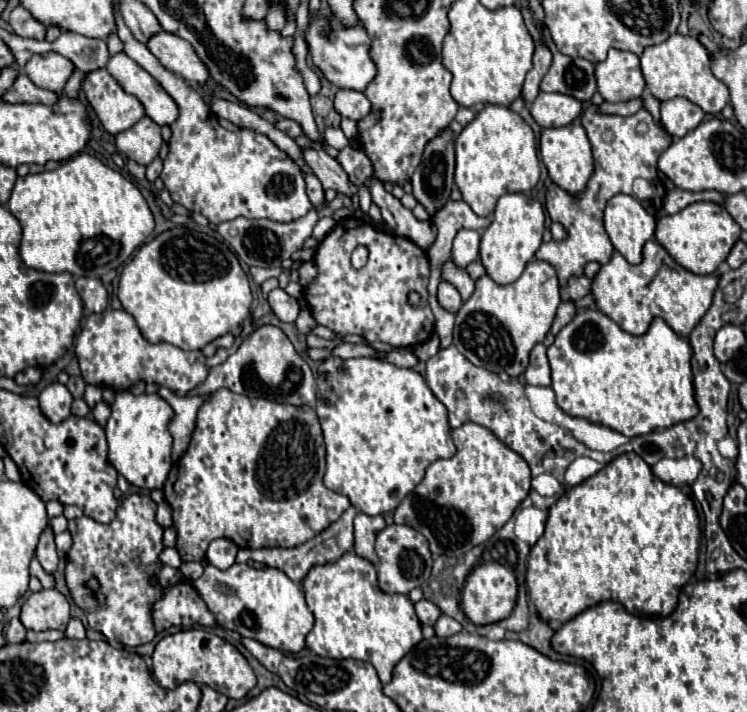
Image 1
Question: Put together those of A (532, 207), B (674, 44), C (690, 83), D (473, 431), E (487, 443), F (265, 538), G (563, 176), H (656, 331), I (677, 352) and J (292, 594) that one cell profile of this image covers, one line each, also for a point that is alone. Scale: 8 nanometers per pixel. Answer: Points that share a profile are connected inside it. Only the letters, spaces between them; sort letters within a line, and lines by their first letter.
A
B C
D E
F
G
H I
J

